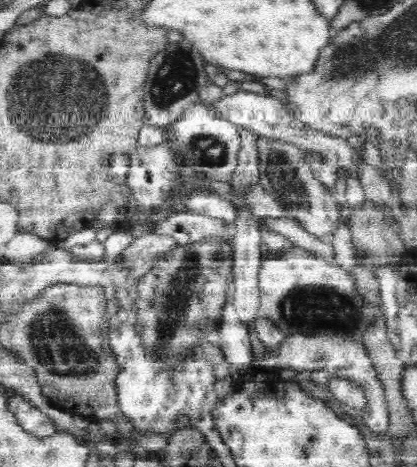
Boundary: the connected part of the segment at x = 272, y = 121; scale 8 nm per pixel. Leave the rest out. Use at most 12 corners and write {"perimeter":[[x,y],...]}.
{"perimeter":[[239,90],[204,105],[256,135],[317,151],[345,170],[344,138],[315,129],[270,94]]}

